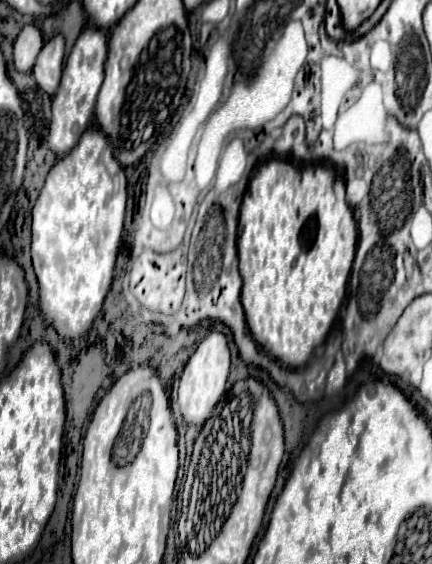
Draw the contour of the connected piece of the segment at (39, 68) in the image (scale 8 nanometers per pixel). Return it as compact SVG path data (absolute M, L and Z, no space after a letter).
M58 33L44 43L42 53L38 55L38 61L34 63L32 69L36 83L50 95L54 95L60 85L62 63L64 63L64 37Z

